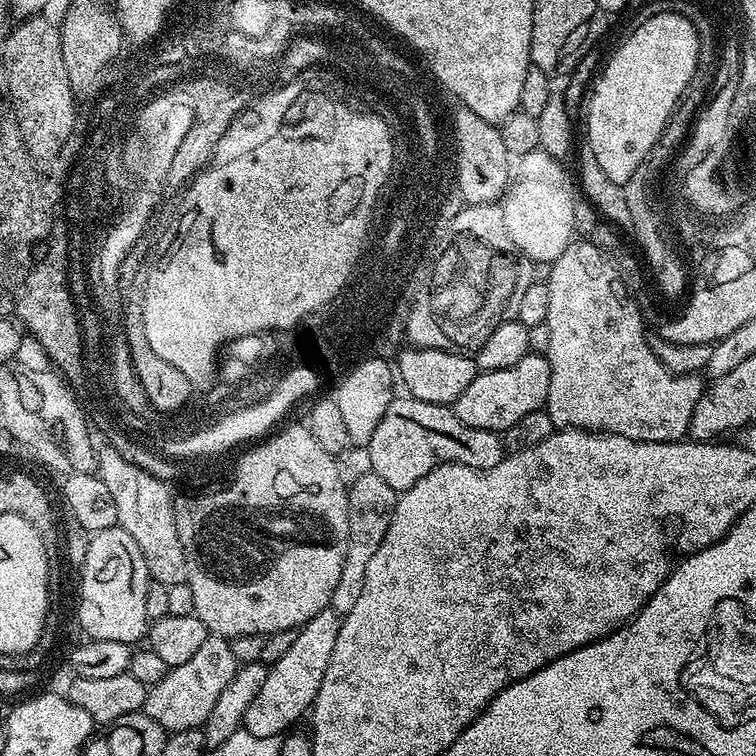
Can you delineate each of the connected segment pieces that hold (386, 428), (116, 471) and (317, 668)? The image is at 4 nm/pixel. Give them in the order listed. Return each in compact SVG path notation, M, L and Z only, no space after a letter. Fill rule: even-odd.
M396 398L393 400L382 416L382 420L378 422L373 437L366 443L372 463L372 471L396 493L405 492L410 486L414 486L414 482L418 482L418 478L430 474L430 470L434 470L443 464L465 464L478 470L490 470L494 466L498 466L498 462L504 460L506 453L501 433L466 426L455 416L451 407L443 404L431 404L411 398L403 399Z
M113 450L99 453L98 474L102 482L110 486L114 506L118 506L117 525L124 528L126 534L134 538L134 542L138 542L138 550L142 550L142 558L146 558L146 570L149 577L169 586L185 583L188 578L186 554L178 538L176 519L172 509L174 492L168 489L171 487Z
M329 606L314 614L310 622L299 628L297 637L286 654L268 668L262 688L246 710L242 725L244 730L258 738L280 738L291 729L288 728L291 724L298 723L303 716L305 719L306 713L316 701L318 686L322 686L326 666L330 666L330 654L334 654L334 642L338 642L341 619L341 613Z

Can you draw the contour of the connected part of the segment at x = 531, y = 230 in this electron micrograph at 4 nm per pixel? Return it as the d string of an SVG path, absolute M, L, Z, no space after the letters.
M541 148L519 157L517 164L500 204L503 226L516 248L532 263L552 263L572 243L575 235L573 224L578 217L572 192L561 168L563 165Z

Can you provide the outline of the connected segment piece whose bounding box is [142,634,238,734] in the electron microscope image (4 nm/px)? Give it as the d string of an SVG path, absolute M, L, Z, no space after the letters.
M210 634L196 651L194 658L182 662L182 666L168 669L162 682L149 687L142 710L147 716L154 718L154 722L158 722L158 726L162 726L168 734L203 728L210 716L210 710L217 705L218 697L234 678L237 669L234 654L230 654L228 640L223 636Z

